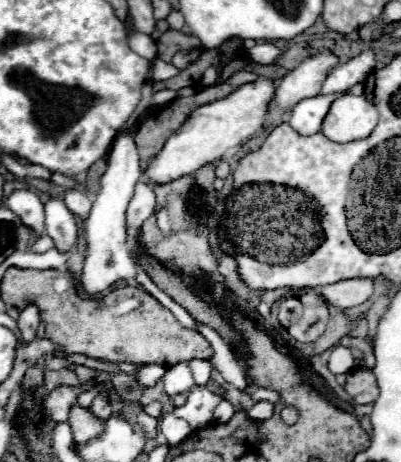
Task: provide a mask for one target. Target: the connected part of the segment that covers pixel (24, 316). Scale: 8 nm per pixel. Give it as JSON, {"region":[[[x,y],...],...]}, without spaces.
{"region":[[[27,304],[19,314],[19,328],[23,334],[23,342],[35,338],[37,326],[39,326],[39,308],[35,304]]]}

